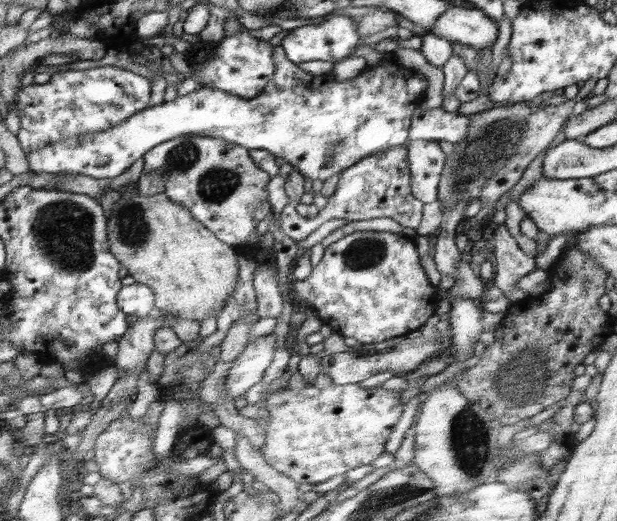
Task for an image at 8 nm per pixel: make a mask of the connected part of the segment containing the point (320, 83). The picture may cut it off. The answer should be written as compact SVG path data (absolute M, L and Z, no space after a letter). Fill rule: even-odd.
M277 46L276 48L273 48L273 55L275 55L276 72L267 89L265 89L263 94L257 95L257 98L244 99L240 96L232 95L231 93L222 91L221 89L216 89L215 87L202 87L201 89L197 88L192 93L183 95L183 97L177 97L175 101L171 101L170 103L166 102L162 105L151 105L143 112L138 112L135 115L131 115L131 117L127 118L124 122L121 122L117 124L117 126L111 127L108 130L97 132L95 134L76 135L73 138L65 139L65 141L55 142L51 146L45 146L37 150L26 152L29 170L35 174L47 173L57 175L63 173L88 176L97 180L106 180L109 178L113 179L124 173L141 156L144 156L148 153L149 150L159 146L161 143L168 142L170 139L179 138L181 136L195 135L225 139L225 141L229 143L241 145L243 147L249 148L250 150L267 150L277 157L282 157L285 162L291 164L291 166L294 166L305 178L309 178L312 181L318 179L324 182L333 175L339 174L345 170L348 170L349 167L355 166L358 162L361 162L361 159L365 159L371 154L379 154L380 151L387 150L390 147L400 146L404 143L407 143L408 163L411 165L412 173L412 194L417 196L417 198L422 200L424 203L435 203L435 201L437 201L437 187L439 187L441 182L441 175L443 172L443 167L445 166L446 154L443 152L438 140L409 140L409 126L411 123L410 119L415 113L416 108L421 105L423 96L425 95L425 91L428 87L428 81L424 75L407 69L402 65L397 66L399 63L393 63L393 61L391 61L391 59L387 59L387 57L385 60L384 57L384 61L378 65L375 65L375 67L364 69L363 73L360 73L357 75L357 77L353 77L353 79L349 79L349 81L341 81L341 79L337 79L337 75L334 75L333 73L329 73L324 76L311 75L309 71L305 71L305 67L298 67L297 63L293 63L293 61L289 59L288 56L286 56L283 47Z

